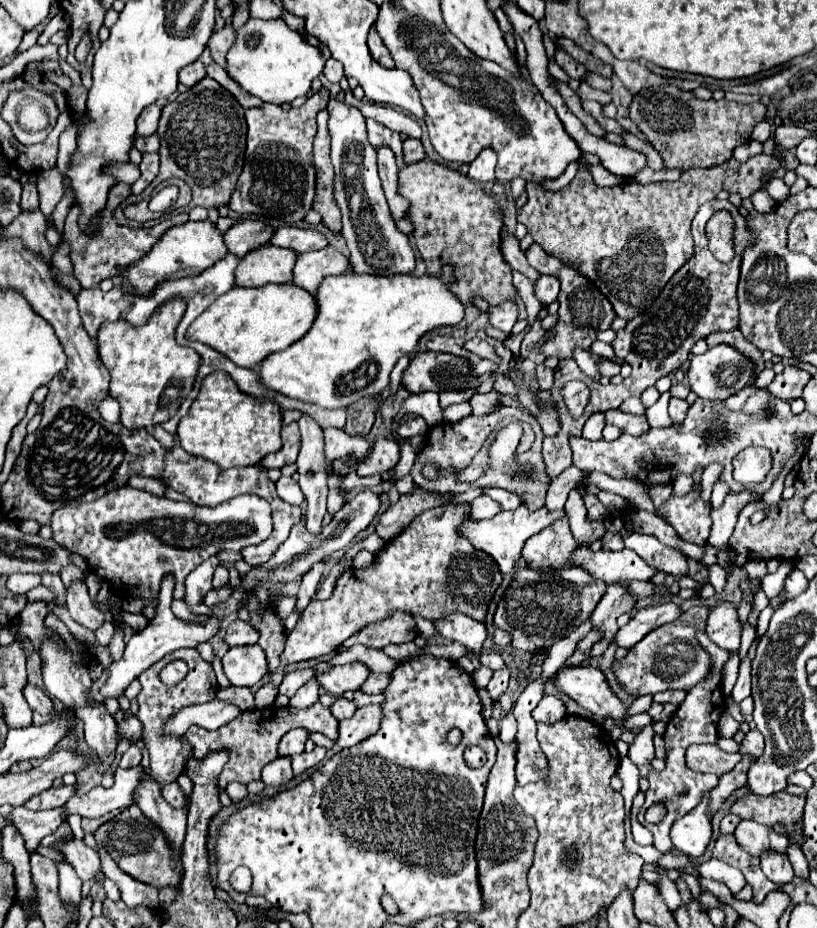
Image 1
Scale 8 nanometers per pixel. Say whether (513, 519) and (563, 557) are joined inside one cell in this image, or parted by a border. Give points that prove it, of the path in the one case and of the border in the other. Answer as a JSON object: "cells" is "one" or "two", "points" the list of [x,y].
{"cells":"two","points":[[522,556],[523,546],[525,546],[525,542],[531,536],[539,534],[541,530],[553,525],[554,521],[560,520]]}

